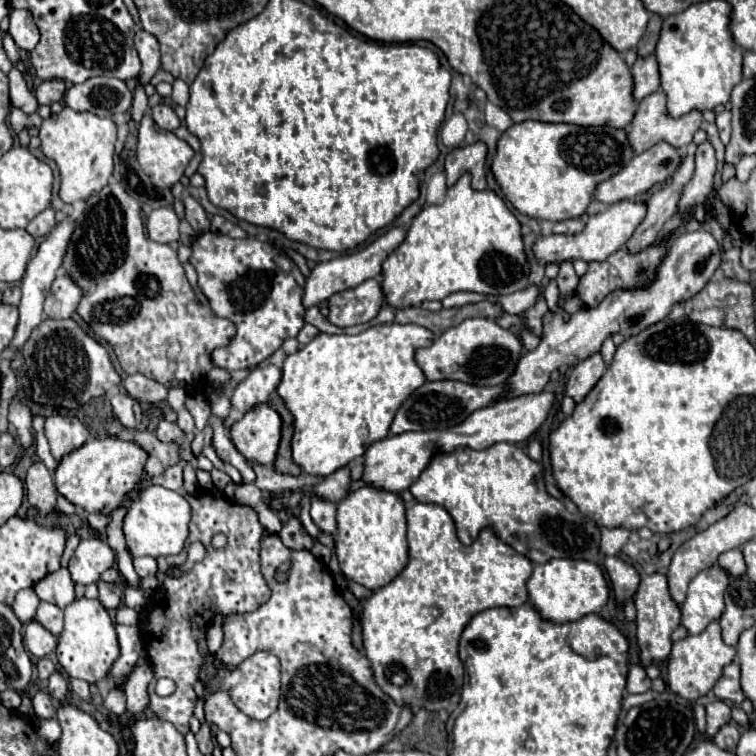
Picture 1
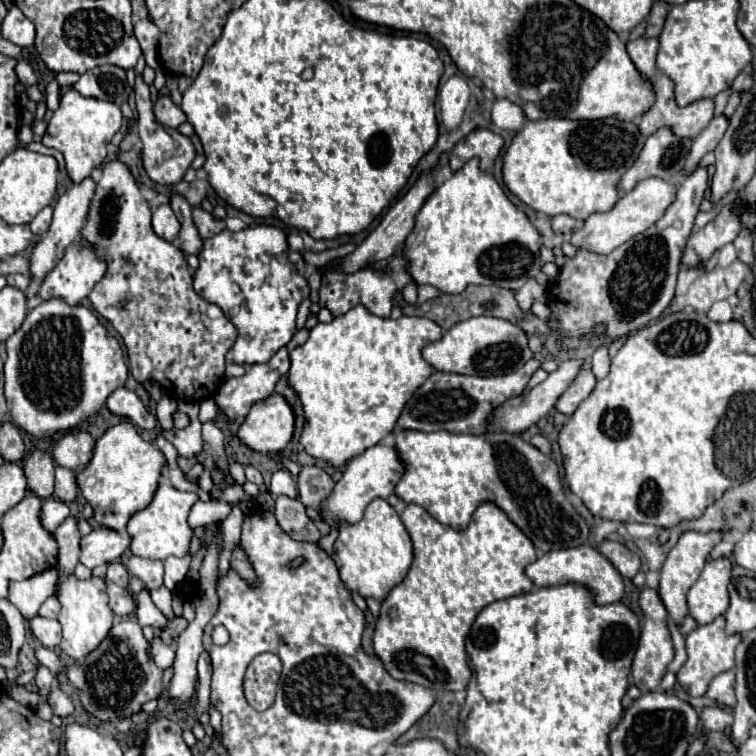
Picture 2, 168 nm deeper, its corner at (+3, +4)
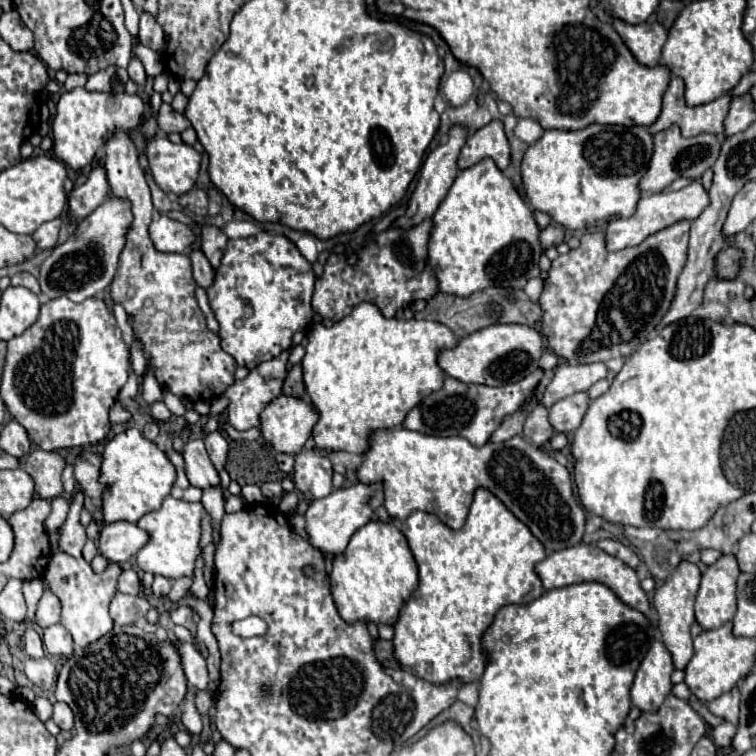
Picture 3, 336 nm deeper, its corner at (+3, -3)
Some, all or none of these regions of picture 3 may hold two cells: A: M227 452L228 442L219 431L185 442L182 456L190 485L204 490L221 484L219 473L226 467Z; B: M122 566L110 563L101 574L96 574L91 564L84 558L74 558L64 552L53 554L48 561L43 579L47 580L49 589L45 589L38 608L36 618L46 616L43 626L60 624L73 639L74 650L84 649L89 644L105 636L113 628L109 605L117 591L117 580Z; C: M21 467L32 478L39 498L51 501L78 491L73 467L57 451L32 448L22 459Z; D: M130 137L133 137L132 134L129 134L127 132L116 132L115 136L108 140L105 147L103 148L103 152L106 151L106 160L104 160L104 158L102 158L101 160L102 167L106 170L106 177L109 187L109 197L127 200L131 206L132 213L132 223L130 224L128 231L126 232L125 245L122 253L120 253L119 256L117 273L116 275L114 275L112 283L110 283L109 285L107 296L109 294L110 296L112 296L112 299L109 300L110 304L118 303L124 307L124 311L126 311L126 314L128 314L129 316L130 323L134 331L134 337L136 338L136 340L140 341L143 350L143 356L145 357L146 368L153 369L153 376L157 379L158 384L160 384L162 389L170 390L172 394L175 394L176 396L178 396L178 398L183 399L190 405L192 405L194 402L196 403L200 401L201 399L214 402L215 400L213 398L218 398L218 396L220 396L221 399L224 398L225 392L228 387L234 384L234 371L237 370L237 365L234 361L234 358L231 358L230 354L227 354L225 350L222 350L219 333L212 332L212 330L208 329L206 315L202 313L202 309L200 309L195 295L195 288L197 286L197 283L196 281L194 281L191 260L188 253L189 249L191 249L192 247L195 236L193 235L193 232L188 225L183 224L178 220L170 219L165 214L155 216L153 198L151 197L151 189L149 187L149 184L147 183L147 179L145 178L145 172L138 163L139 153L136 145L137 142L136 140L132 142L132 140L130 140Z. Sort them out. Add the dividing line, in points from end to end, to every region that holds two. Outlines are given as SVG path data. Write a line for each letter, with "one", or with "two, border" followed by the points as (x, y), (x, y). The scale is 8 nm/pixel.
A: two, border (202, 437), (207, 456), (218, 473)
B: two, border (49, 588), (60, 603), (59, 623)
C: two, border (66, 463), (60, 475), (64, 495)
D: two, border (154, 215), (148, 226), (148, 235), (153, 245), (160, 251), (187, 252)

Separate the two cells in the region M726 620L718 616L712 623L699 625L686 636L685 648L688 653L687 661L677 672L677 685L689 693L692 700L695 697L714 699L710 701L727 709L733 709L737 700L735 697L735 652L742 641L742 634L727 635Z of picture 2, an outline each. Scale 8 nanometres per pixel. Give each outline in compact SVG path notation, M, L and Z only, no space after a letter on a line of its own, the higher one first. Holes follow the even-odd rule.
M718 616L712 623L699 625L697 629L686 636L685 648L688 659L677 672L677 685L680 685L684 691L689 693L692 700L695 697L704 699L712 680L717 675L735 668L735 652L742 641L742 634L727 635L725 626L724 616Z
M735 670L726 671L717 675L712 680L705 694L706 699L714 699L710 701L716 705L723 706L727 709L733 709L737 700L735 697Z

